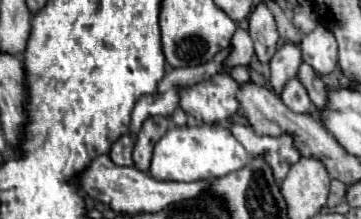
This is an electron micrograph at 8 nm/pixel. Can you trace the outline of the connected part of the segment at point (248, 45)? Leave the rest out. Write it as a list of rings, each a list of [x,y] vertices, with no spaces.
[[[237,28],[231,40],[231,54],[227,58],[227,68],[231,66],[247,66],[253,58],[253,40],[247,30]]]

